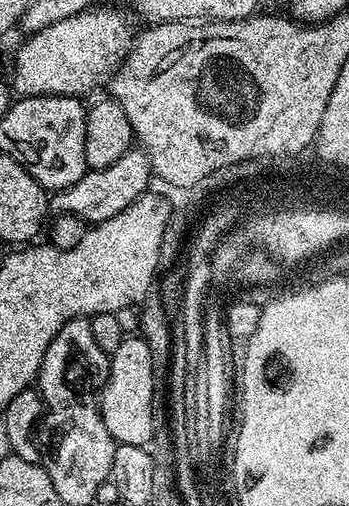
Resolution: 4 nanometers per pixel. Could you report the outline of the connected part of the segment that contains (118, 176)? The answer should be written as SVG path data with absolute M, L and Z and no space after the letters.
M131 149L115 165L109 165L107 169L98 171L86 170L83 178L75 185L56 192L51 199L51 207L54 212L62 215L77 215L84 219L86 224L96 225L115 217L115 213L123 213L127 205L131 205L140 195L146 194L145 187L151 180L151 168L149 157L144 150Z

